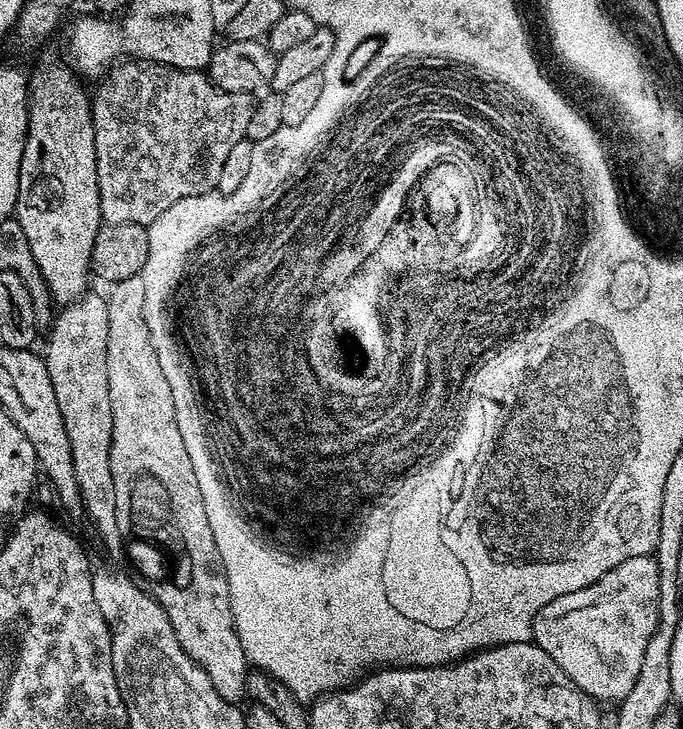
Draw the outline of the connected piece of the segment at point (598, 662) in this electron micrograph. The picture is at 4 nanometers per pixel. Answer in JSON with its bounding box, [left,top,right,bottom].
[534,555,660,702]

